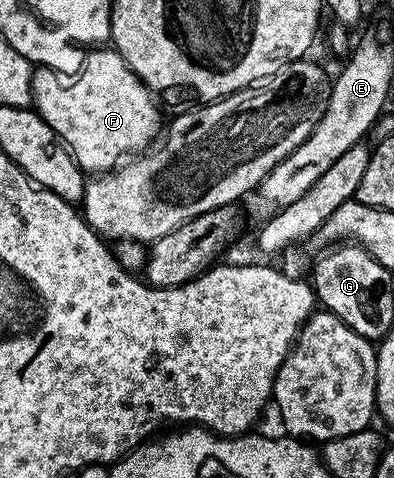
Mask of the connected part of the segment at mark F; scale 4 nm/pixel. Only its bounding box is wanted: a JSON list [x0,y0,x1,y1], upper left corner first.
[31,47,160,175]

